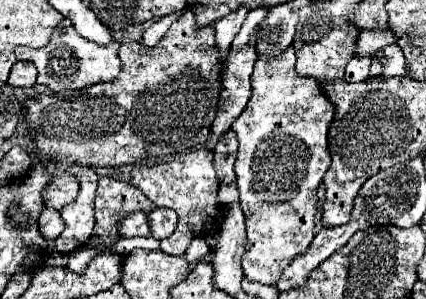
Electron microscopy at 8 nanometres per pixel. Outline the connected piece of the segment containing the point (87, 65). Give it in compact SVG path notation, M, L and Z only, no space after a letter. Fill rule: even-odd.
M64 20L60 26L54 28L52 40L40 48L26 48L26 46L18 46L16 58L24 60L24 62L32 62L38 68L38 82L46 84L52 92L60 92L66 88L78 90L78 88L86 88L92 86L96 82L110 82L118 76L120 72L120 58L118 58L118 48L120 44L114 40L108 46L98 46L94 42L84 40L82 36L78 36L78 32L74 30L74 26Z

